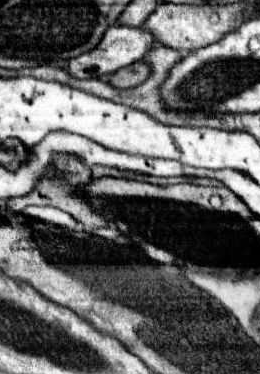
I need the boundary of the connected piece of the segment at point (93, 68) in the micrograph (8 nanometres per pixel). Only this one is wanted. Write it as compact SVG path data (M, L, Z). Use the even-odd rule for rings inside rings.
M115 24L107 28L107 34L103 36L103 40L99 42L97 48L93 48L87 54L81 54L79 58L73 58L67 66L67 72L73 74L75 78L99 78L99 76L107 76L113 74L115 70L127 68L139 60L143 60L147 56L147 50L151 50L155 46L155 36L147 34L147 28L141 26L123 26L123 24Z

